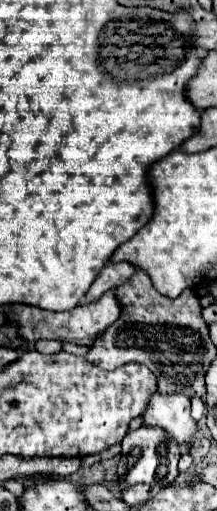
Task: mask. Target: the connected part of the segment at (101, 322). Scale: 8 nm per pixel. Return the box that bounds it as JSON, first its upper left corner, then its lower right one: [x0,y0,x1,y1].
[18,291,122,345]

